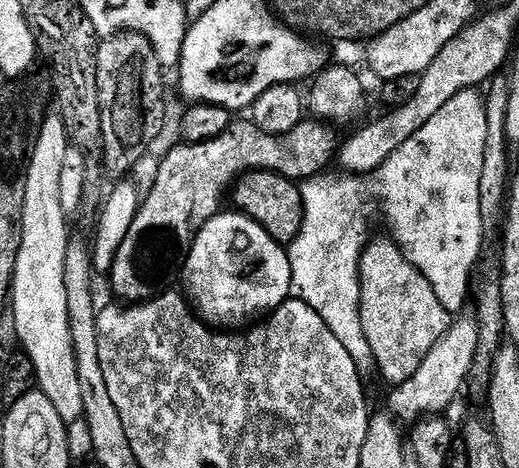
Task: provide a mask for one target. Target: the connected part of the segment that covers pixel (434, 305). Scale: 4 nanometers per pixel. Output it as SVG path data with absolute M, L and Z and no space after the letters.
M373 239L360 259L360 321L362 334L372 351L375 371L389 386L406 383L439 343L450 327L450 314L435 296L432 285L407 261L396 241Z

